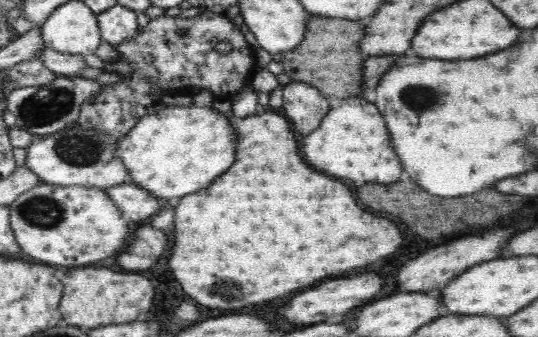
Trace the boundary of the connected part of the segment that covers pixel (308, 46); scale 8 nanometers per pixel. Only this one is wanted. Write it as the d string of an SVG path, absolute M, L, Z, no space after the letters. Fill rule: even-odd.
M312 16L308 20L306 35L298 47L284 51L281 65L284 74L292 81L304 82L317 88L335 103L352 97L362 96L364 87L364 60L362 40L366 38L366 24L363 20L348 20L323 16Z

